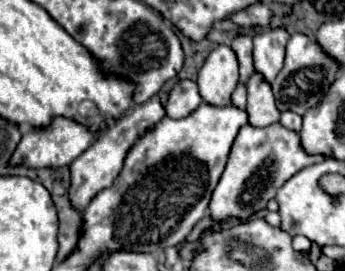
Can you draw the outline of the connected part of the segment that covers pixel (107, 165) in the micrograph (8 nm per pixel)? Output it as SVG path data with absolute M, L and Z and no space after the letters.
M154 95L148 103L144 103L144 107L134 107L130 113L126 113L122 119L118 119L112 129L102 133L96 139L96 143L92 143L92 147L88 147L82 155L78 155L70 163L70 189L68 189L68 197L70 197L70 203L72 203L72 207L76 211L84 211L84 207L92 201L92 197L96 193L100 193L104 187L110 187L114 183L116 175L120 175L120 171L122 171L124 157L126 157L128 149L132 147L132 143L136 143L136 139L140 135L144 135L146 129L154 127L164 115L166 115L164 107L162 107L160 99Z

